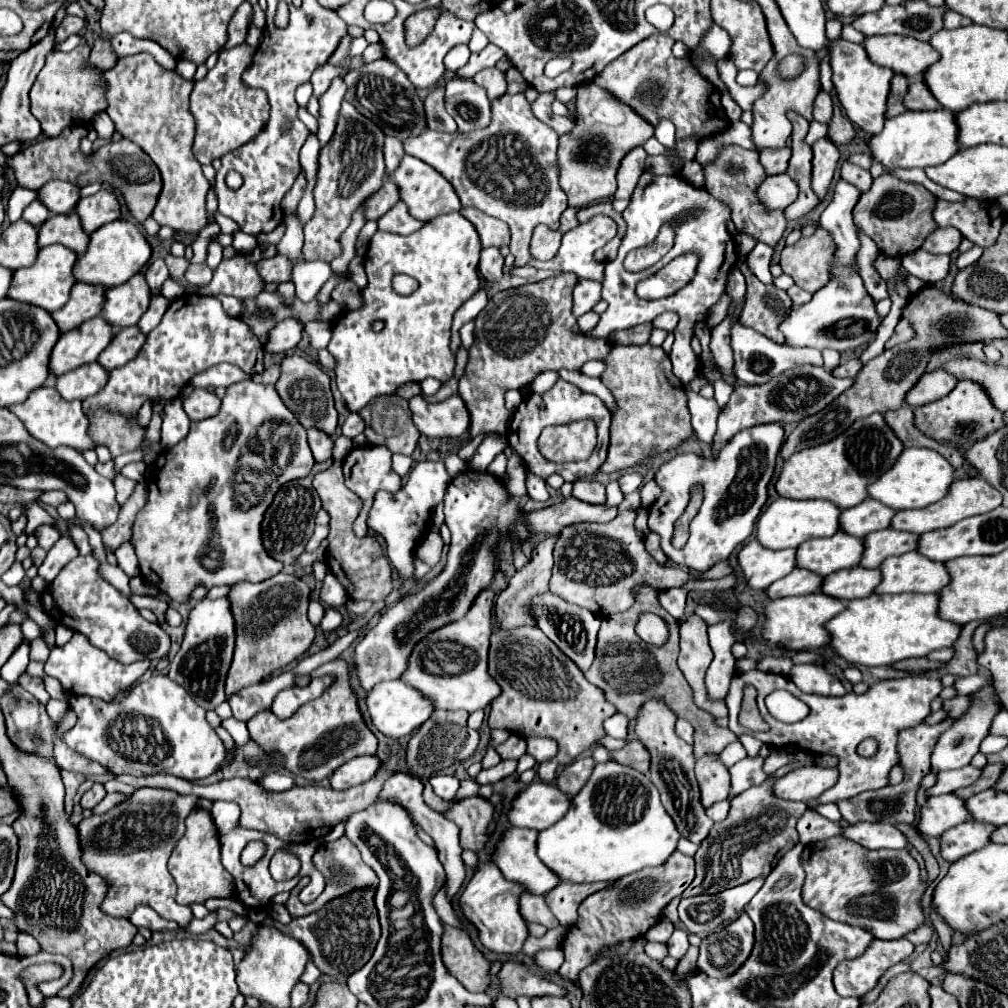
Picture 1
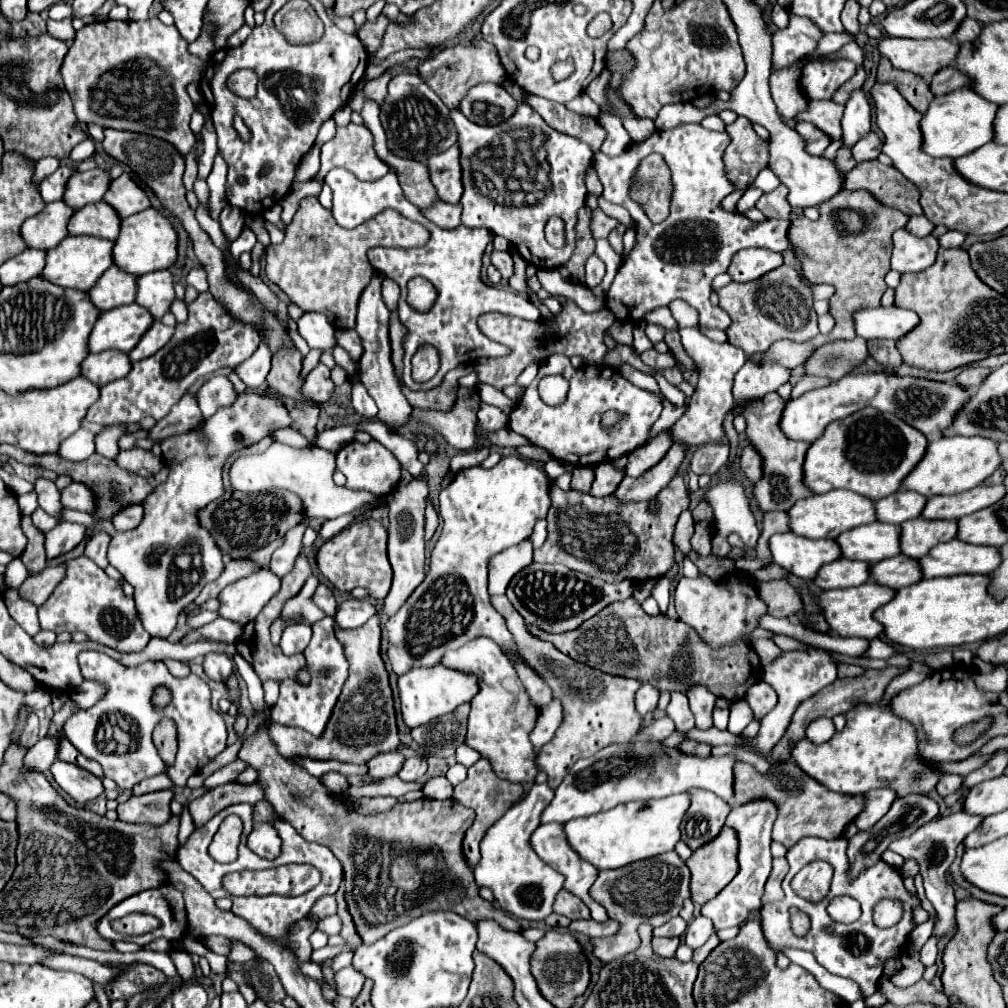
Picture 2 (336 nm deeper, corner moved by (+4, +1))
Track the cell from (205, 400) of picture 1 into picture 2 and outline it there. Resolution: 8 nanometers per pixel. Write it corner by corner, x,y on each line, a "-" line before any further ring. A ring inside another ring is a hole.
214,376
198,390
196,396
200,410
204,412
206,418
210,418
212,414
216,414
218,408
230,406
238,398
238,392
234,390
232,382
226,376

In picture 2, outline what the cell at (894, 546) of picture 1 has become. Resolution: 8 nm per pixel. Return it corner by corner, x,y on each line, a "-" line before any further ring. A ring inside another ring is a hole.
922,516
902,524
902,554
910,558
926,556
936,544
954,540
958,520
926,520

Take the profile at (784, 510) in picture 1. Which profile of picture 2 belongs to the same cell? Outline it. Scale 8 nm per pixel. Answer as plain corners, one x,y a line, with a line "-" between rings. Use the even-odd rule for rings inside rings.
832,490
826,494
814,494
810,498
798,500
790,510
790,530
808,538
838,538
842,532
852,530
862,524
876,520
874,502
852,490

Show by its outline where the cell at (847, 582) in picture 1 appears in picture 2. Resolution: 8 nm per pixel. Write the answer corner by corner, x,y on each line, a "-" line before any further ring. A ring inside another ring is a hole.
898,554
896,558
880,560
878,564
874,564
872,566
872,578
878,584
900,590
908,584
920,582
924,578
924,574
922,574
922,568
920,568
918,560
908,558
904,554

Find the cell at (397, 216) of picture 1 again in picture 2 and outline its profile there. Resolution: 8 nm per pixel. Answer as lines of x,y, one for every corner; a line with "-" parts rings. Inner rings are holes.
438,200
432,208
426,208
422,210
424,216
428,216
434,224
438,224
440,228
458,228
462,224
460,216
462,216
462,206
460,204
448,204
448,202
442,202

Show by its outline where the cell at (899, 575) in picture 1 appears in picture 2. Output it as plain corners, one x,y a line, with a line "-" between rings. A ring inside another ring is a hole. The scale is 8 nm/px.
950,540
932,548
924,560
920,560
924,578
954,576
954,574
992,574
1000,566
1000,548
976,546
962,540

